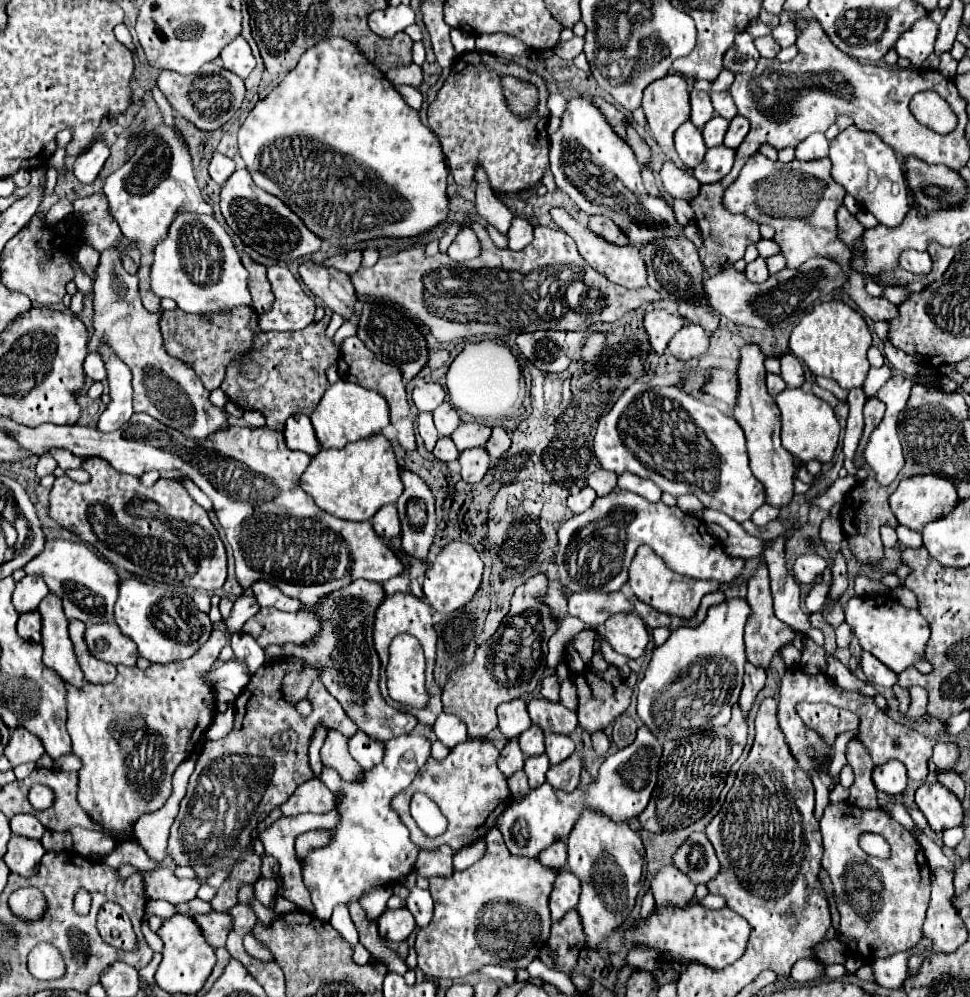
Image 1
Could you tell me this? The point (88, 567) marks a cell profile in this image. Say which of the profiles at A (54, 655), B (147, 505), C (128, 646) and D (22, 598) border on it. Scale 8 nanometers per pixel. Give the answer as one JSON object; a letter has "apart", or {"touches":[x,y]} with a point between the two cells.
{"A":{"touches":[61,604]},"B":{"touches":[105,559]},"C":{"touches":[99,623]},"D":{"touches":[43,578]}}

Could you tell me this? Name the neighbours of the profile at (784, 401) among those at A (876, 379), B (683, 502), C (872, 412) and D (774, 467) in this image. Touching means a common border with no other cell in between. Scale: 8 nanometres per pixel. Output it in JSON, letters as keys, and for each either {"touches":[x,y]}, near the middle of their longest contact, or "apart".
{"A":"apart","B":"apart","C":"apart","D":{"touches":[780,428]}}

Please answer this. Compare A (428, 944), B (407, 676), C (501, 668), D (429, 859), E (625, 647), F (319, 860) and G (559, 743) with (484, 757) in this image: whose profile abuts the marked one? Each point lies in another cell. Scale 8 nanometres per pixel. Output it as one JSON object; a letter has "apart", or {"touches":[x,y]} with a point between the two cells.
{"A":{"touches":[489,831]},"B":"apart","C":{"touches":[477,738]},"D":{"touches":[439,847]},"E":"apart","F":{"touches":[397,811]},"G":"apart"}

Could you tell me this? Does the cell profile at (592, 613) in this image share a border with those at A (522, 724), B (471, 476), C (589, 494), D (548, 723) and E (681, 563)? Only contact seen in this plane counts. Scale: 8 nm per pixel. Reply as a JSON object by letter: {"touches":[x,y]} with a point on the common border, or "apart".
{"A":"apart","B":"apart","C":"apart","D":"apart","E":{"touches":[595,591]}}

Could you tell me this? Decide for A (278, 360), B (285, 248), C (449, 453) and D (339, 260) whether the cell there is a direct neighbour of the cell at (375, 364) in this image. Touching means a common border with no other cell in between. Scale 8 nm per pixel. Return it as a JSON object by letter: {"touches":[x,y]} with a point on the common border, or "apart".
{"A":{"touches":[337,357]},"B":"apart","C":"apart","D":"apart"}

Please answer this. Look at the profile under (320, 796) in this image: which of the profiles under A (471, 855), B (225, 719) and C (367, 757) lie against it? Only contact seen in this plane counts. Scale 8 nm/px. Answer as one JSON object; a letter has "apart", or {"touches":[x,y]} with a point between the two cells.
{"A":"apart","B":"apart","C":"apart"}

